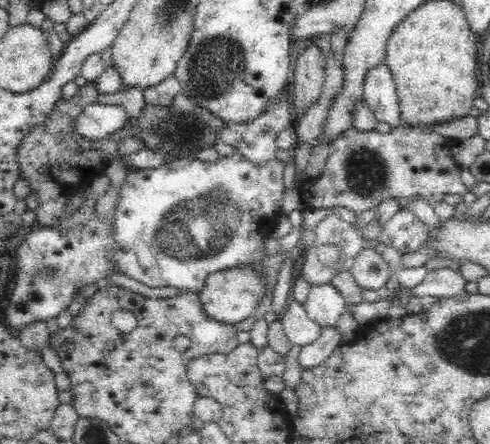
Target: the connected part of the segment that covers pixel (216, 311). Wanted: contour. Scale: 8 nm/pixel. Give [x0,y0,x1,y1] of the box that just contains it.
[198,264,268,324]

